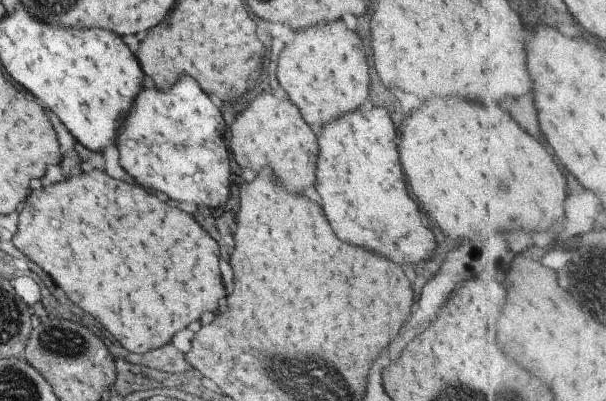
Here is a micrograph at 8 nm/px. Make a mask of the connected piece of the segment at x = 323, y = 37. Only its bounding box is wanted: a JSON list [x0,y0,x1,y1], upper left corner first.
[278,21,370,131]

